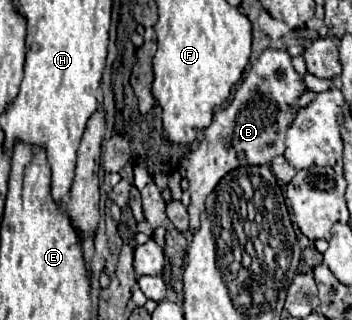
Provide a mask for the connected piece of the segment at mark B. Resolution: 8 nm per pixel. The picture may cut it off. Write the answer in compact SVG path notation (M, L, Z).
M263 50L259 60L245 72L243 80L239 80L229 106L213 114L213 122L205 128L205 138L181 160L179 172L189 180L191 194L191 204L187 208L191 220L189 232L199 228L199 214L205 208L205 198L227 172L239 166L263 166L275 156L283 156L285 132L299 112L297 100L305 90L303 76L295 72L287 50Z

